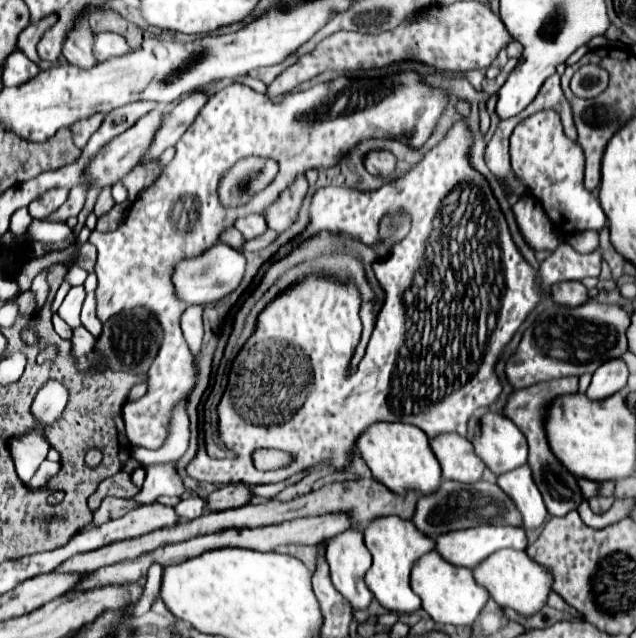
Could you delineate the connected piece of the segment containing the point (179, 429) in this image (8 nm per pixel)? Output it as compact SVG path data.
M184 407L174 409L172 417L172 435L168 435L168 449L158 449L158 451L148 451L144 447L134 447L132 457L138 459L144 467L150 463L168 463L168 461L178 461L186 451L188 451L188 441L190 441L190 421L186 415Z

